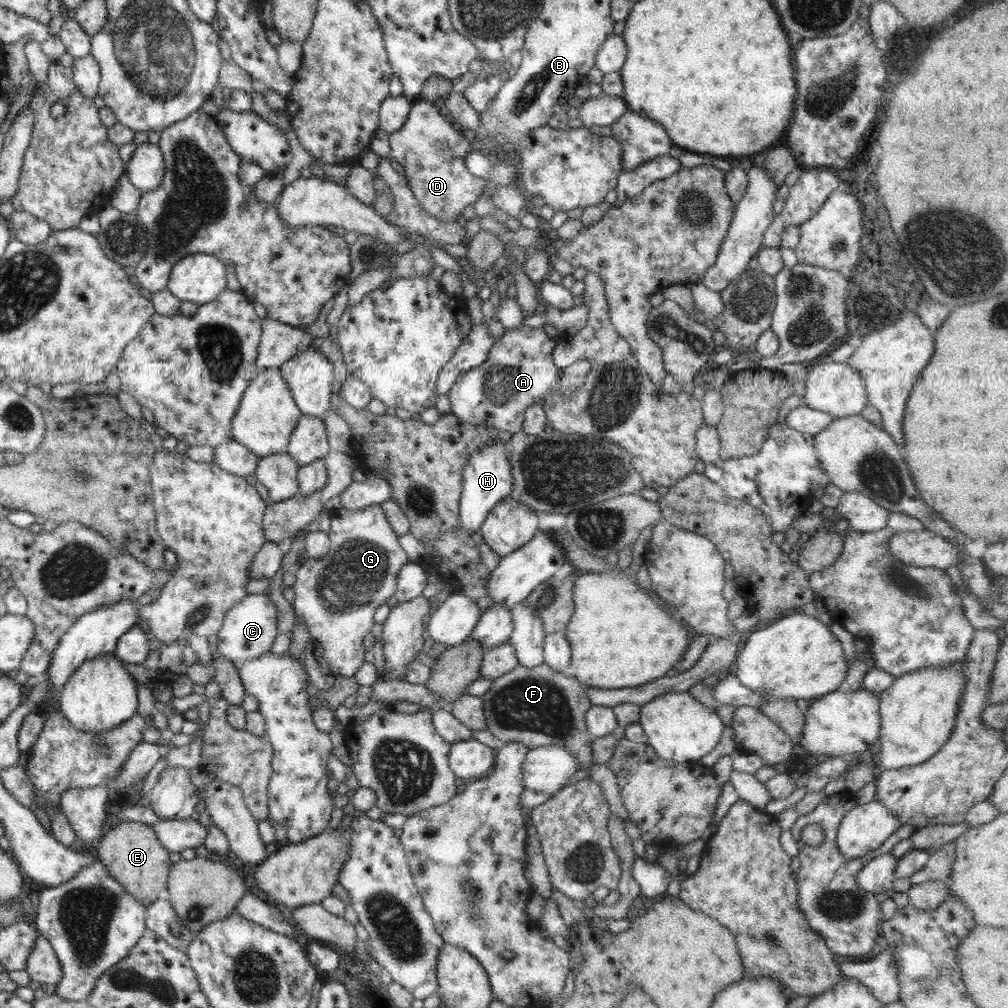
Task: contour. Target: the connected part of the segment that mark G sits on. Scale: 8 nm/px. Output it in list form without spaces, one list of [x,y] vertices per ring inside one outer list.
[[[379,504],[358,510],[346,510],[341,506],[333,511],[333,515],[336,523],[335,530],[329,534],[331,548],[321,559],[305,557],[295,571],[296,581],[293,585],[295,599],[291,604],[295,616],[305,620],[311,638],[319,642],[332,675],[354,677],[365,662],[366,650],[363,640],[375,624],[374,612],[378,606],[395,595],[398,573],[409,558],[399,545],[399,536],[386,521],[386,515]]]

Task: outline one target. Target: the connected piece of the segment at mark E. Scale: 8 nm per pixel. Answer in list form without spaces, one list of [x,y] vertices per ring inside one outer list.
[[[122,821],[96,844],[98,860],[136,901],[144,905],[154,903],[167,891],[171,861],[169,850],[160,844],[154,829],[146,823]]]

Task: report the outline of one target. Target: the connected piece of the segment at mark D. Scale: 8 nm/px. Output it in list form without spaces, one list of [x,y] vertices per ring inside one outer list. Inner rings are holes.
[[[422,100],[412,101],[412,108],[408,113],[406,122],[400,130],[389,133],[390,156],[404,167],[405,180],[411,192],[418,200],[422,210],[442,222],[454,222],[458,216],[466,214],[466,206],[474,204],[486,187],[486,179],[476,176],[466,167],[464,158],[471,151],[470,141],[457,125],[446,120],[444,111],[439,111],[433,103]]]

